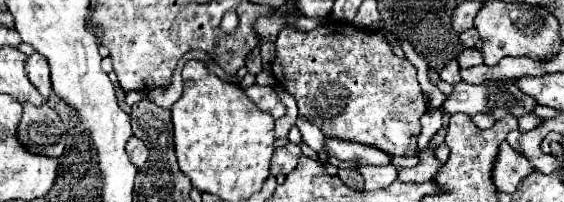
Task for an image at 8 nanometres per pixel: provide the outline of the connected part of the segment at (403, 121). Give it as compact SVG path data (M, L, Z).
M328 22L322 24L310 32L298 32L290 26L284 26L278 34L276 40L276 58L272 62L272 72L274 78L284 86L284 90L288 90L296 102L298 102L298 110L304 118L308 118L310 122L314 122L326 136L334 136L334 138L342 138L342 140L350 140L350 142L358 142L358 144L366 144L366 146L374 146L390 156L416 156L418 154L418 136L420 136L420 116L428 110L426 108L426 100L422 94L422 88L416 80L416 68L406 60L394 54L392 46L386 42L386 38L380 32L364 32L362 28L356 28L352 24L336 24L336 22Z

